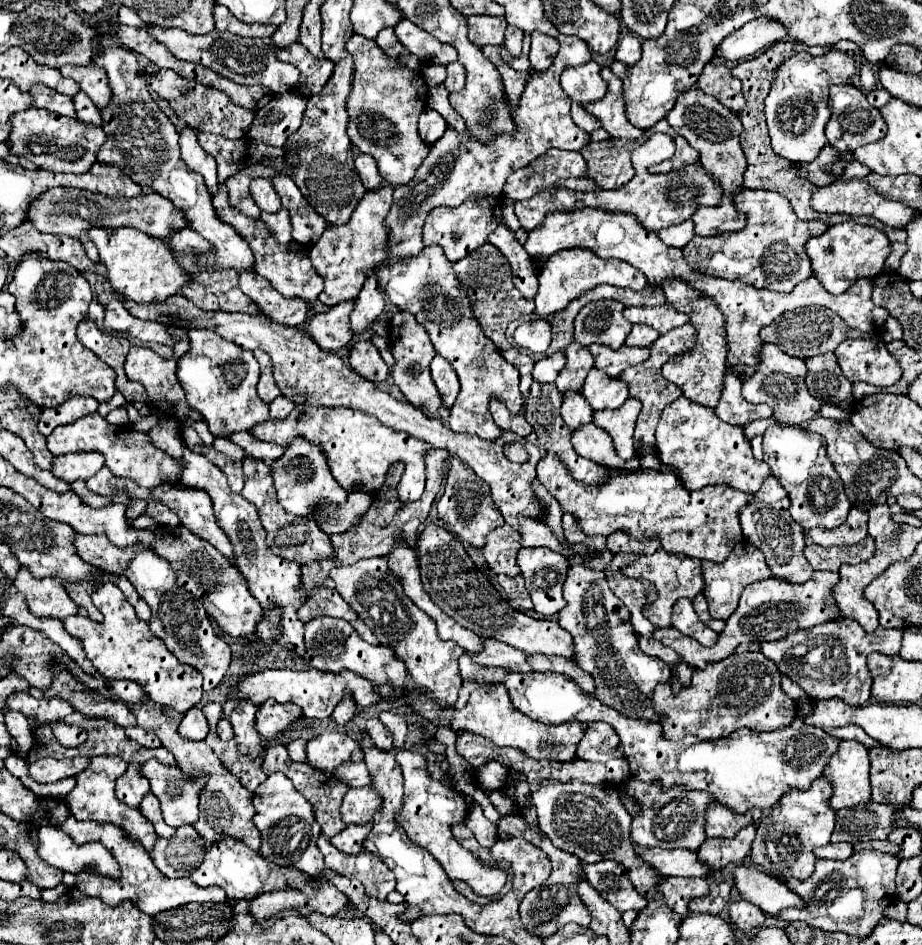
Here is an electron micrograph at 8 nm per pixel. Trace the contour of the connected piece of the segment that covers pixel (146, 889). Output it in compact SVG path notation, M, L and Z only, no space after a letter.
M69 815L61 825L61 831L65 831L77 845L85 845L87 841L97 841L101 843L105 849L111 851L111 855L115 857L115 861L119 863L121 875L117 879L113 877L105 877L93 869L83 869L75 875L75 889L89 895L89 897L99 897L109 905L117 905L119 901L131 899L137 903L137 907L147 913L147 915L157 915L161 911L167 909L175 909L181 905L187 905L191 901L197 903L227 903L229 899L225 897L223 889L219 887L199 887L195 885L189 877L183 879L169 879L163 873L159 873L159 869L155 869L155 863L151 861L149 853L145 851L145 847L133 839L131 835L127 835L123 829L119 829L119 825L111 825L111 823L99 823L99 821L77 821L73 815Z

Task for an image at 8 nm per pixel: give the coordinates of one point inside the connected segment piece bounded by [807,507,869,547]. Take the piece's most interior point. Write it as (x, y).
(854, 529)

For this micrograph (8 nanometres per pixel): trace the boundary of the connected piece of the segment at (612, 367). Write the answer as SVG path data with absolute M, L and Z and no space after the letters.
M593 343L587 349L595 357L595 369L607 373L609 377L617 377L629 365L637 365L639 361L645 361L649 347L627 347L627 345L623 345L621 349L613 351L611 347L603 347L603 345Z

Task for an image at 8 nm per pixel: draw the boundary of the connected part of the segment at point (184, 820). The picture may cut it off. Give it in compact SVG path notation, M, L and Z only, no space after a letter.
M157 759L143 763L139 771L149 779L151 793L161 801L163 819L167 825L181 827L199 817L199 793L203 791L207 777L189 781L179 767L165 767Z

